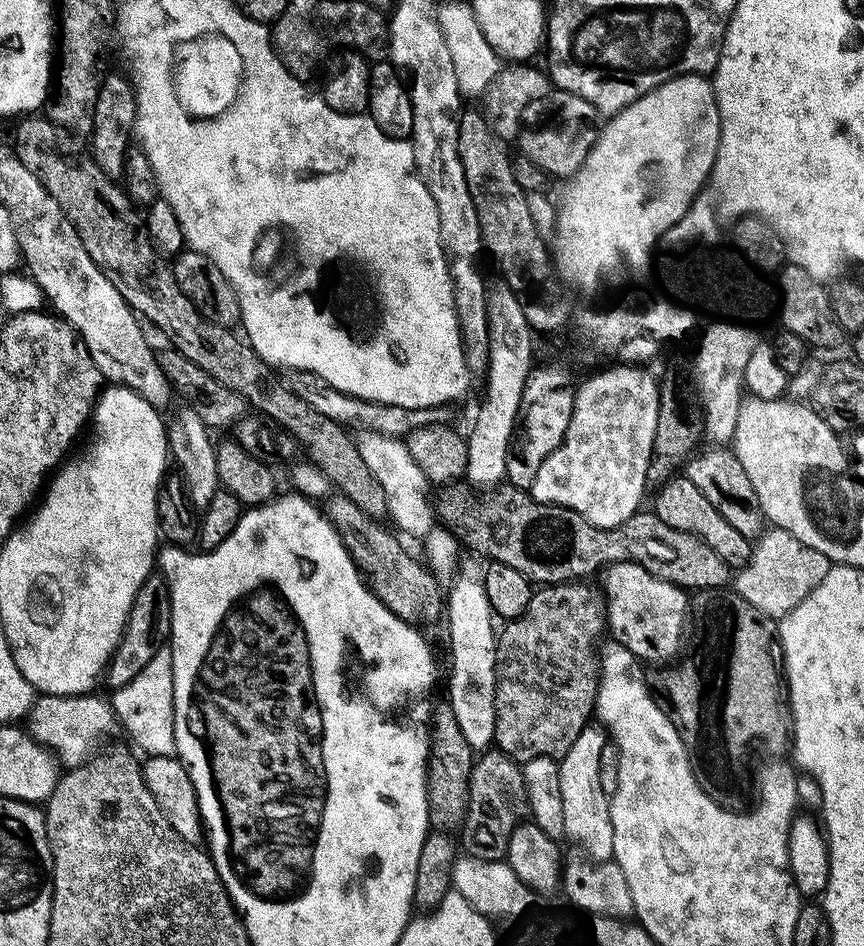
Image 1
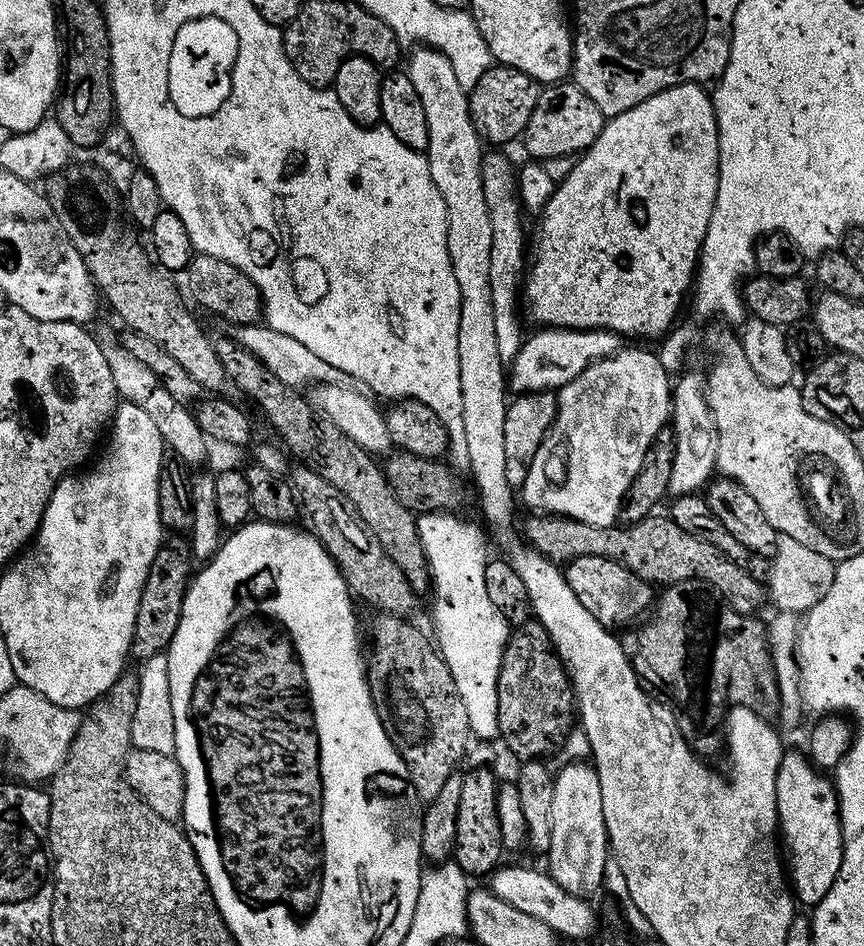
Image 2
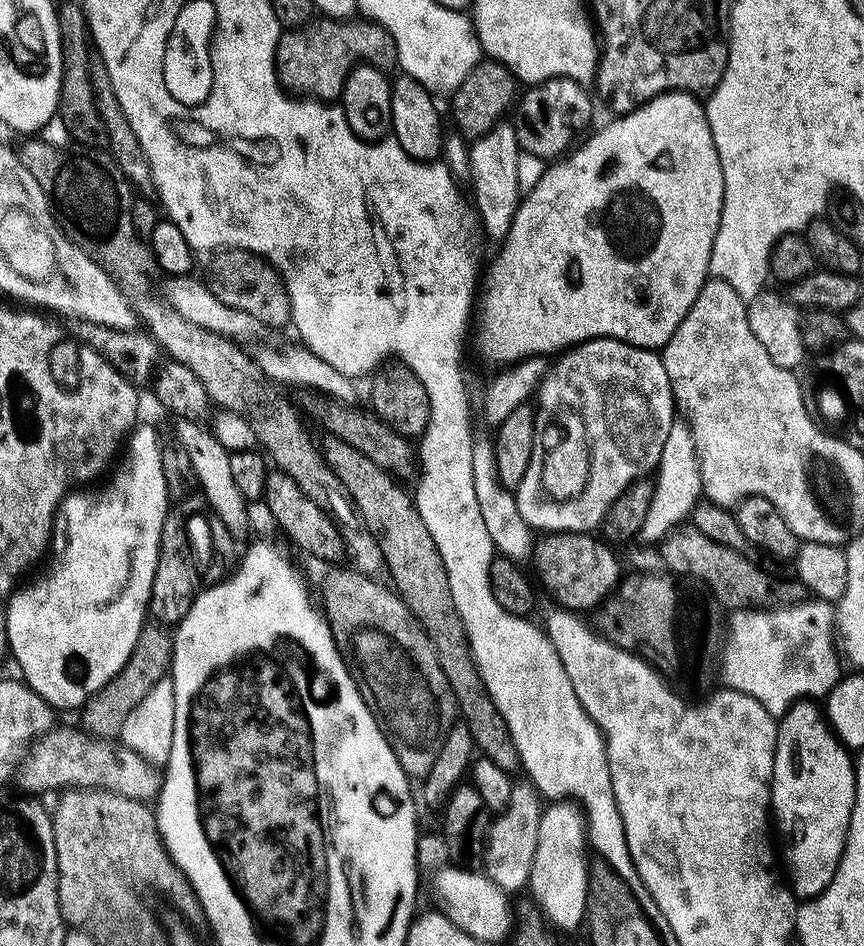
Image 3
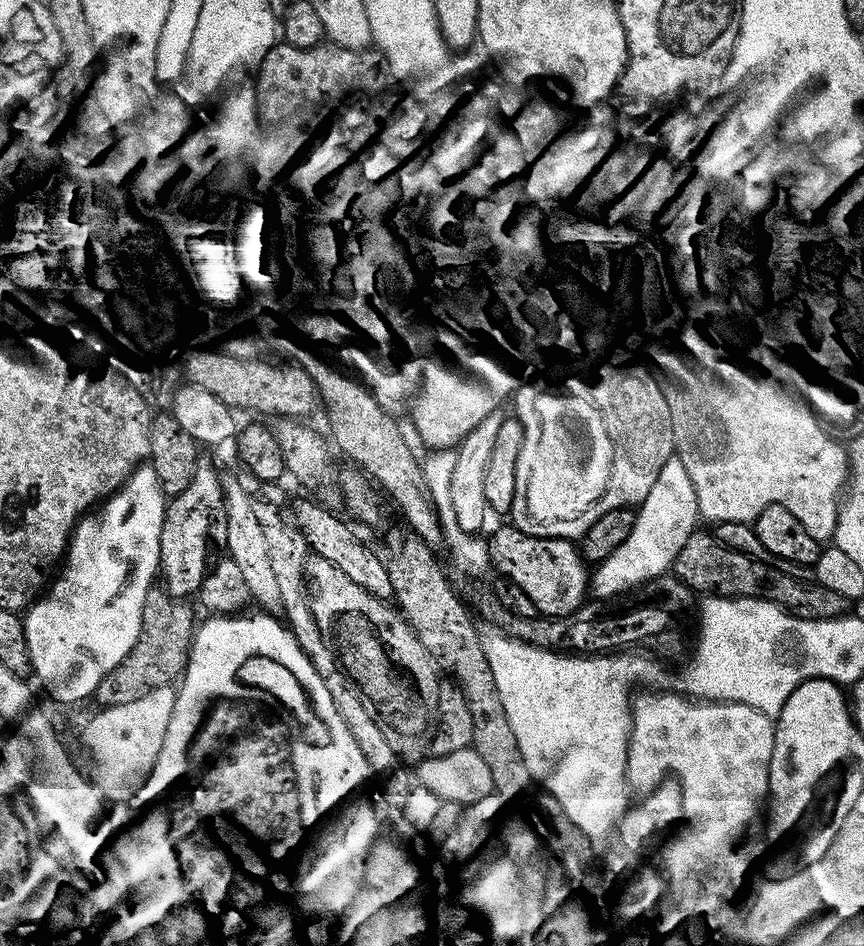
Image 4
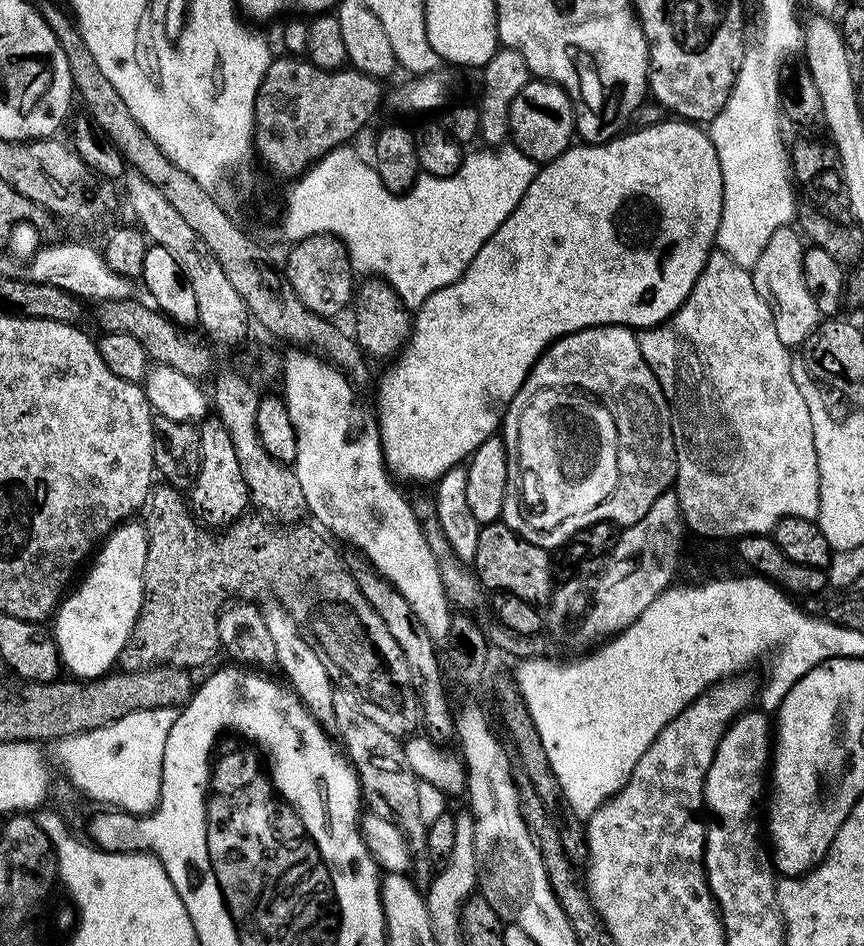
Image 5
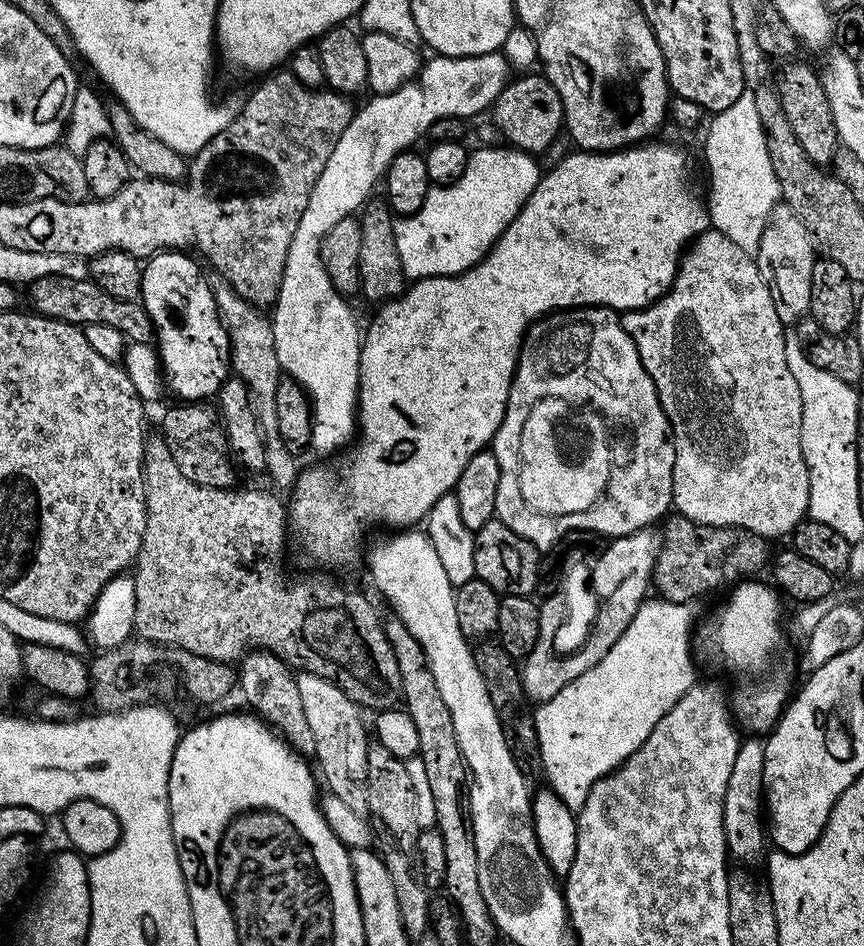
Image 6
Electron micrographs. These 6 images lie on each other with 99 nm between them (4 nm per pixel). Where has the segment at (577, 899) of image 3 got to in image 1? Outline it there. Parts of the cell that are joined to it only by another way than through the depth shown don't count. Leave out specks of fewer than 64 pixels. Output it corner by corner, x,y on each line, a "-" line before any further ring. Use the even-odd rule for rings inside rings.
589,726
578,734
578,742
559,760
560,785
562,789
562,811
566,818
564,835
577,844
593,860
612,860
614,850
614,826
610,822
609,793
604,792
600,781
600,755
606,748
606,733
603,727

